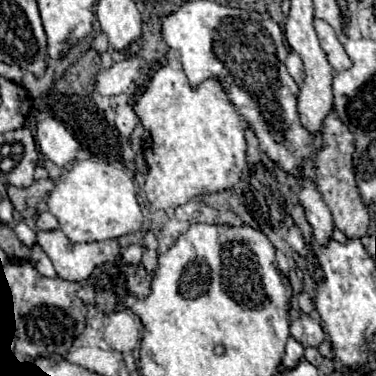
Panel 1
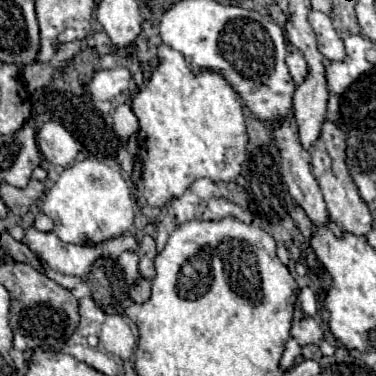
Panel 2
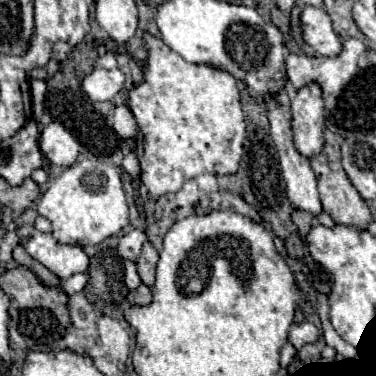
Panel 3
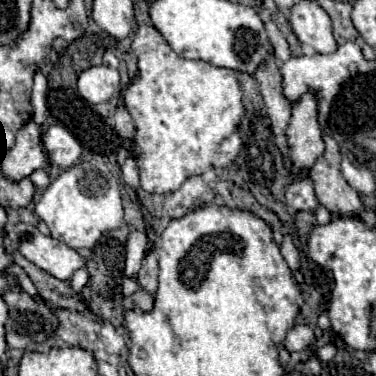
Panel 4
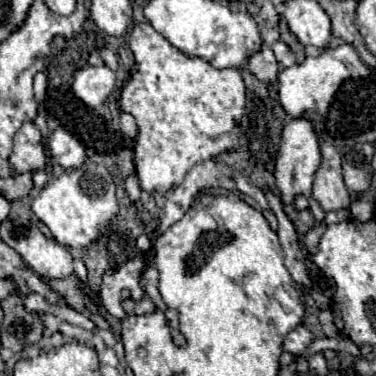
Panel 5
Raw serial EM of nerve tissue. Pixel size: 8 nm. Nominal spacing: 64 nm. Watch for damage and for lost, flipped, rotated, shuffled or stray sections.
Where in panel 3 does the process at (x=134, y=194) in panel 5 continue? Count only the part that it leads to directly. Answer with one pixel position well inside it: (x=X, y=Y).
(x=131, y=165)

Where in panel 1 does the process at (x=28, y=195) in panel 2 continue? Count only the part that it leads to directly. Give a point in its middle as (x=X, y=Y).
(x=26, y=201)

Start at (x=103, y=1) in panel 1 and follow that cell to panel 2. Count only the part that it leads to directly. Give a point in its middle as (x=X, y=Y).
(x=118, y=13)

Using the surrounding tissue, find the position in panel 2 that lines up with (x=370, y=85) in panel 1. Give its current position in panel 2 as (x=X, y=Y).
(x=368, y=81)

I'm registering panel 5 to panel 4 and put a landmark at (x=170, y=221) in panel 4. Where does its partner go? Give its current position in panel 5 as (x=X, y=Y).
(x=172, y=222)

